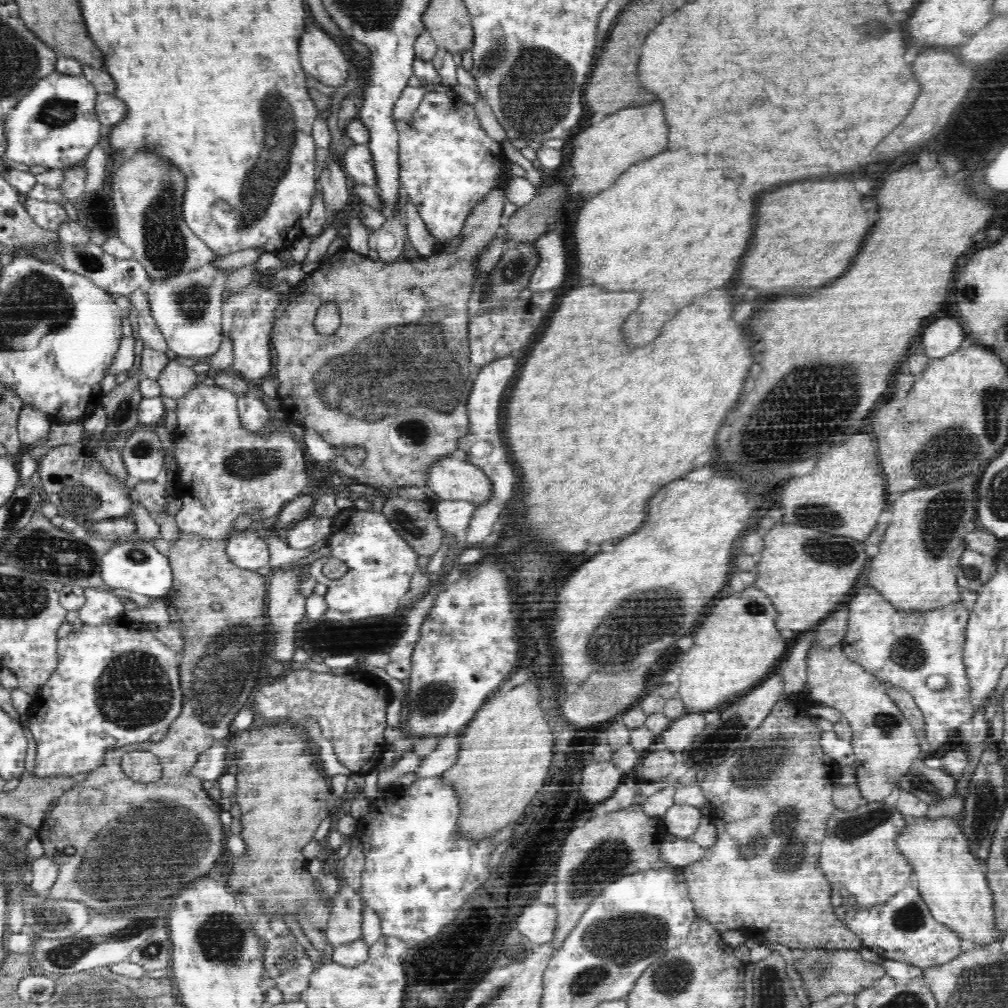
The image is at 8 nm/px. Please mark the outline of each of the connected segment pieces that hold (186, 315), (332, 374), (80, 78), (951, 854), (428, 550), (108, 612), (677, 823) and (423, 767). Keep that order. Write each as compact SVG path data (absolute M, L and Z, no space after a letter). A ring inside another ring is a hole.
M211 262L196 270L166 278L149 280L149 307L152 317L161 330L169 354L182 357L207 357L214 354L222 340L223 292L228 273L219 271Z
M503 187L493 188L484 196L466 220L462 242L455 252L438 251L426 255L426 260L416 258L412 264L402 258L388 264L381 260L370 260L345 246L325 266L308 268L305 278L290 294L289 305L283 316L273 324L272 330L272 346L278 358L276 380L282 406L280 410L288 422L315 430L334 448L351 446L366 451L366 458L358 466L346 460L344 455L331 460L331 468L347 482L369 485L374 489L423 486L432 464L450 456L457 448L457 440L468 435L467 400L474 379L469 373L468 299L478 278L478 258L496 238L496 234L501 232L500 219L506 202ZM328 302L339 305L342 330L324 336L314 330L314 312Z
M56 71L39 80L1 120L6 137L5 156L28 167L42 166L47 169L83 164L92 147L100 140L102 123L95 113L97 93L95 86L82 74L68 75Z
M944 816L934 821L927 818L908 823L895 838L899 853L911 863L914 886L921 893L932 917L978 945L996 947L1002 936L995 926L993 894L983 864L972 854L958 816Z
M394 497L387 500L381 513L407 542L407 545L420 556L431 558L438 552L444 540L444 529L436 521L437 500L409 500Z
M85 587L85 603L78 611L78 623L100 626L112 618L123 616L124 604L118 592L107 588Z
M674 804L662 816L665 830L677 838L692 838L702 820L700 808Z
M450 734L439 739L436 749L422 758L415 771L416 780L433 778L454 766L460 748L459 738L457 734Z

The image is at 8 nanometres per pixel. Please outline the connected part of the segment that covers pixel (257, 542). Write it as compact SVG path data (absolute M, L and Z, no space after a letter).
M246 529L242 534L234 533L234 536L230 536L225 551L228 558L244 570L264 572L267 568L269 552L266 541L262 537L258 538L256 532L250 532L250 529Z

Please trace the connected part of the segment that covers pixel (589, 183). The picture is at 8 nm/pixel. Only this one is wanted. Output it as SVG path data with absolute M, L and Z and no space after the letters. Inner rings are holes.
M650 104L644 108L628 106L606 115L601 122L586 127L575 136L570 158L570 166L574 170L570 188L573 198L575 194L580 194L587 199L600 194L600 190L606 190L636 162L642 162L644 158L652 158L652 154L660 154L660 150L666 150L668 126L664 124L660 104Z

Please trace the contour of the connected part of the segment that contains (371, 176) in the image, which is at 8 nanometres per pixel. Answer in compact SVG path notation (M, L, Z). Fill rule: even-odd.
M354 144L352 148L346 150L343 159L343 170L345 174L353 179L353 183L376 186L379 175L376 175L375 160L372 159L372 152L366 144Z

